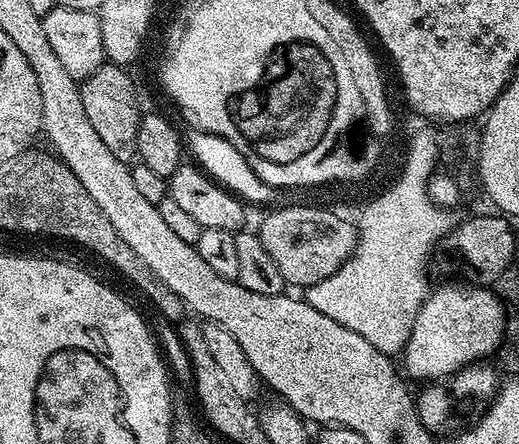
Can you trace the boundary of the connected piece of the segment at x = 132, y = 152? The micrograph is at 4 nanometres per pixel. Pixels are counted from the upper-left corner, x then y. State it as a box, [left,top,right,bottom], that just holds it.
[80,62,142,162]

